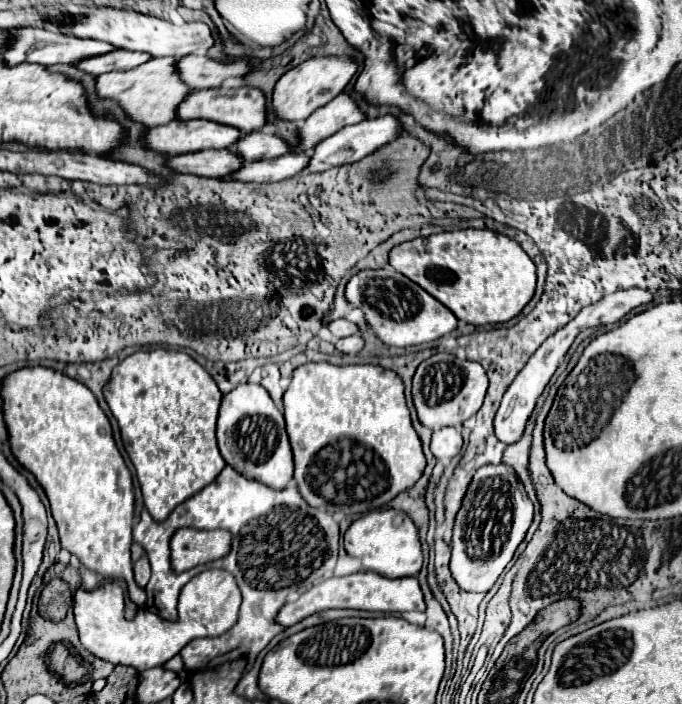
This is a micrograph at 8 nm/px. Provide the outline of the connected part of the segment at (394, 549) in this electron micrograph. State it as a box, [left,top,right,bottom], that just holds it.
[344,508,422,578]

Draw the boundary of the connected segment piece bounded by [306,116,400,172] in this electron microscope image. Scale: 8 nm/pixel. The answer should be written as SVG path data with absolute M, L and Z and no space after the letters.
M380 116L374 120L364 120L360 124L346 126L340 132L332 134L330 138L318 142L318 146L314 148L314 154L310 158L310 168L306 168L306 172L324 172L324 170L330 170L336 166L354 164L354 162L362 160L364 156L376 152L380 146L392 142L398 136L400 136L400 126L398 126L398 120L394 116Z

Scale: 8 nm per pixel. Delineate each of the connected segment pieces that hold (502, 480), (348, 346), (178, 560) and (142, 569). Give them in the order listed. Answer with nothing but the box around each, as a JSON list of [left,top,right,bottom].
[[450,464,534,592],[336,334,364,352],[174,528,230,572],[134,554,150,588]]

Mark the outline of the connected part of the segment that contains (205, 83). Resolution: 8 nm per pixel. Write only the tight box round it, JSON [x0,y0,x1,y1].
[176,54,248,88]

